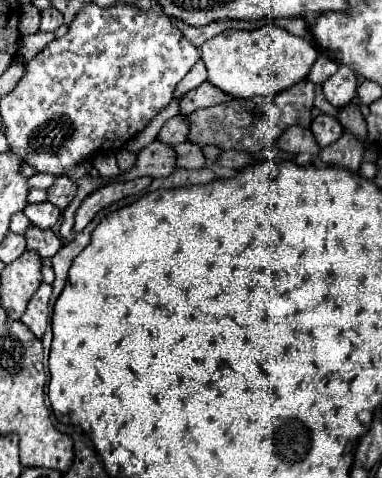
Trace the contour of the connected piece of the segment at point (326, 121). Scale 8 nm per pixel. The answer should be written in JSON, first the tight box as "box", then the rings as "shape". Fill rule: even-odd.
{"box":[311,114,343,148],"shape":[[[321,114],[321,116],[317,116],[313,120],[311,132],[315,134],[315,140],[319,142],[319,146],[325,148],[325,146],[329,146],[329,144],[333,144],[333,142],[337,142],[341,138],[343,126],[333,116]]]}

